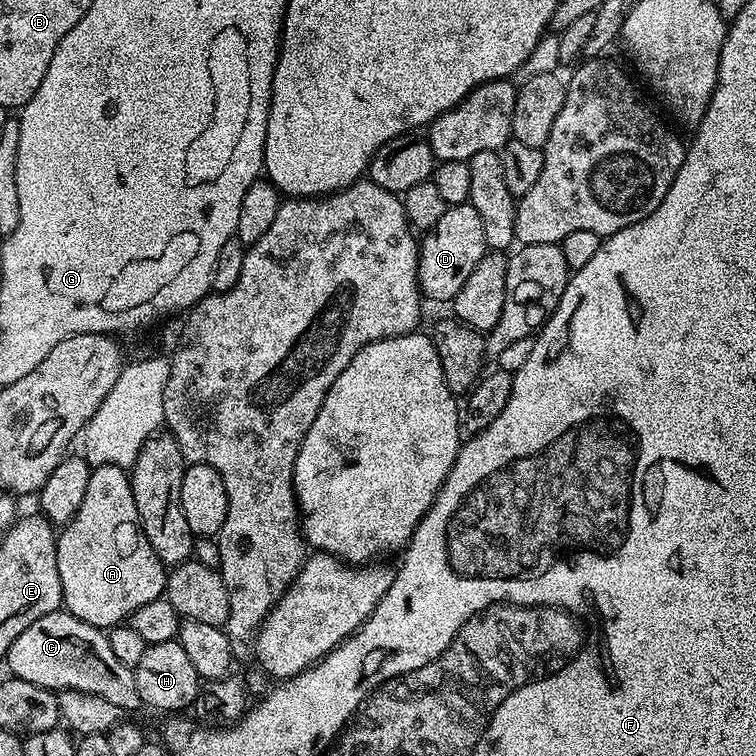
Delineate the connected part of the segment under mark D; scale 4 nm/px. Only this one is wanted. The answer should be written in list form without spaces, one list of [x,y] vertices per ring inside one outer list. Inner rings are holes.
[[[470,203],[449,206],[440,221],[423,233],[418,247],[420,257],[416,267],[416,280],[420,284],[421,293],[427,299],[429,296],[432,300],[444,302],[451,302],[460,293],[462,286],[466,286],[466,278],[470,278],[474,271],[474,266],[478,266],[485,252],[489,251],[482,217]]]

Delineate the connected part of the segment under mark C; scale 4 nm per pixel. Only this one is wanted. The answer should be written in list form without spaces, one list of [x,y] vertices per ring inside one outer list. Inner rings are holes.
[[[67,610],[51,612],[26,626],[10,646],[6,663],[15,679],[39,688],[57,693],[78,690],[98,694],[106,698],[106,702],[114,702],[114,706],[125,713],[141,707],[135,671],[118,662],[114,650],[110,650],[107,635],[101,629],[82,622]]]

